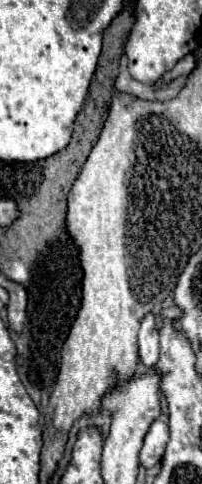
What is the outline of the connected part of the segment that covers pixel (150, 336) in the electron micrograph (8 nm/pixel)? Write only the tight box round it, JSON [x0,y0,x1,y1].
[139,313,159,369]

